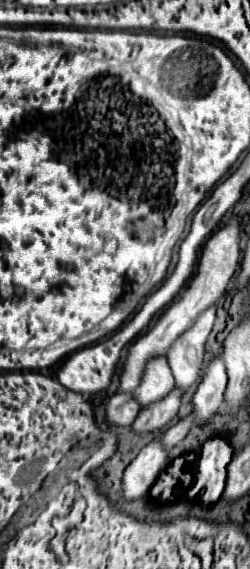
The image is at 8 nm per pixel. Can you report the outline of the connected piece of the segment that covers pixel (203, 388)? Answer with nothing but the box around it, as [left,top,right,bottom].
[192,356,228,424]

